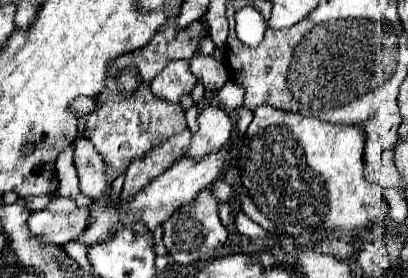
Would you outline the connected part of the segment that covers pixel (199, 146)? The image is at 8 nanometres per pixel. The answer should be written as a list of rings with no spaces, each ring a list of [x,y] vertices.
[[[205,107],[199,115],[199,131],[191,139],[191,145],[183,157],[201,159],[207,153],[219,151],[229,139],[233,131],[233,121],[229,113],[221,107]]]

